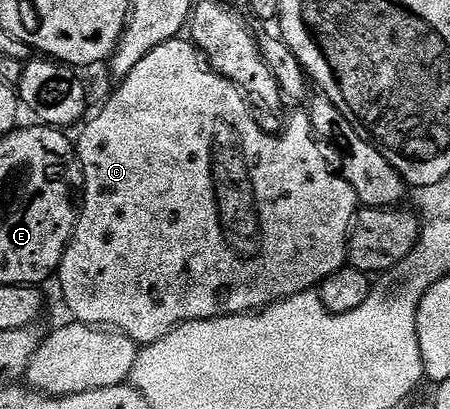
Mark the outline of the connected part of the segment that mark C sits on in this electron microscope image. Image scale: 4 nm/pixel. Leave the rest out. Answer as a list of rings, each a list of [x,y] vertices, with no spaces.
[[[187,37],[170,39],[165,41],[165,45],[157,45],[149,57],[139,62],[137,69],[122,76],[120,83],[123,84],[112,93],[111,100],[100,109],[99,115],[92,114],[86,120],[82,128],[84,131],[77,138],[77,154],[83,167],[81,210],[57,272],[59,287],[71,310],[72,320],[121,331],[137,345],[146,345],[161,341],[161,337],[182,323],[261,311],[264,307],[280,303],[282,299],[318,288],[345,266],[348,262],[347,240],[357,214],[357,200],[342,174],[335,172],[334,175],[331,172],[323,156],[324,148],[311,127],[311,116],[306,110],[297,112],[288,121],[279,139],[263,131],[262,125],[251,116],[243,92],[212,71],[199,48]]]

